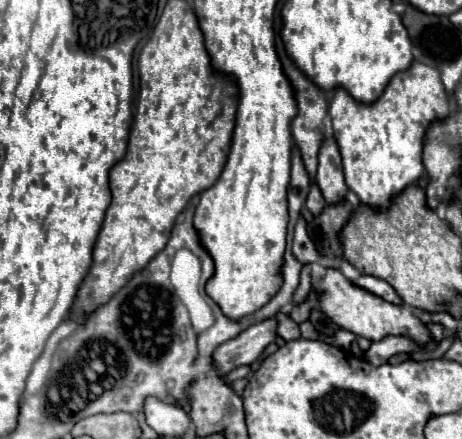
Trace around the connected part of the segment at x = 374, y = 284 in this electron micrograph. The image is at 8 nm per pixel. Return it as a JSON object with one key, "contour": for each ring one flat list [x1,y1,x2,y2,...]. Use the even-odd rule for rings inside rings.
{"contour":[[360,276,358,280,354,280,354,284,358,284,360,288,364,288,364,290,368,290,368,292,372,292,372,294,384,298,384,300,390,302,390,304,396,304,396,306,402,304,402,300,400,300,400,296,394,292,394,288,392,288,388,282,380,280,380,278]]}

